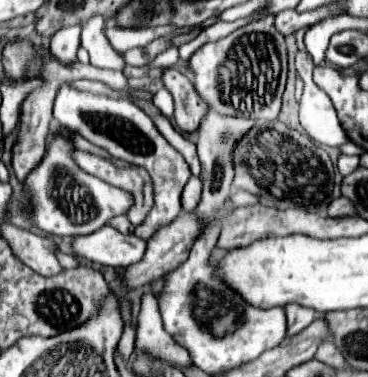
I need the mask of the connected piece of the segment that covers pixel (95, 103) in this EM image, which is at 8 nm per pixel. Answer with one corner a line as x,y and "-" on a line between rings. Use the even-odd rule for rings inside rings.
66,82
58,88
56,100
54,100
54,118
62,126
90,140
94,146
104,148
112,158
124,160
148,170
152,178
152,186
154,186
154,206
148,212
146,220
134,230
136,236
150,240
162,226
176,220
178,210
182,210
182,204
180,204
182,190
192,174
182,154
178,154
166,142
166,138
154,126
152,118
142,108
138,108
134,102
128,102
128,100
118,100
104,94
78,90
70,82

